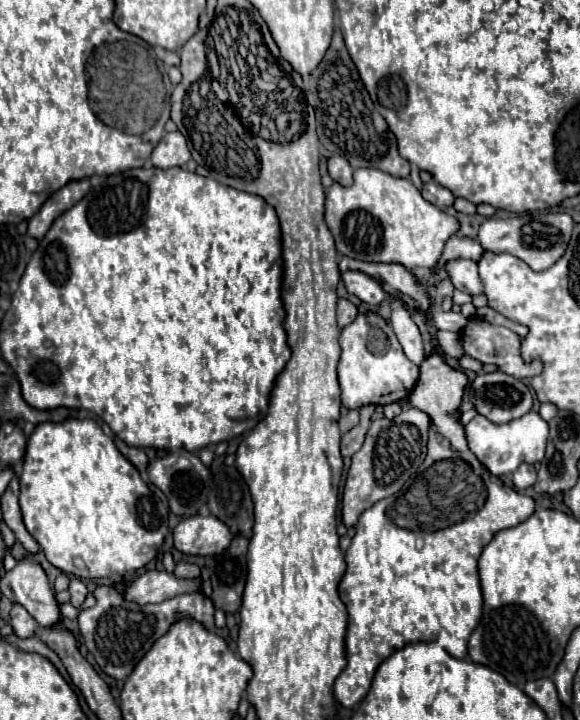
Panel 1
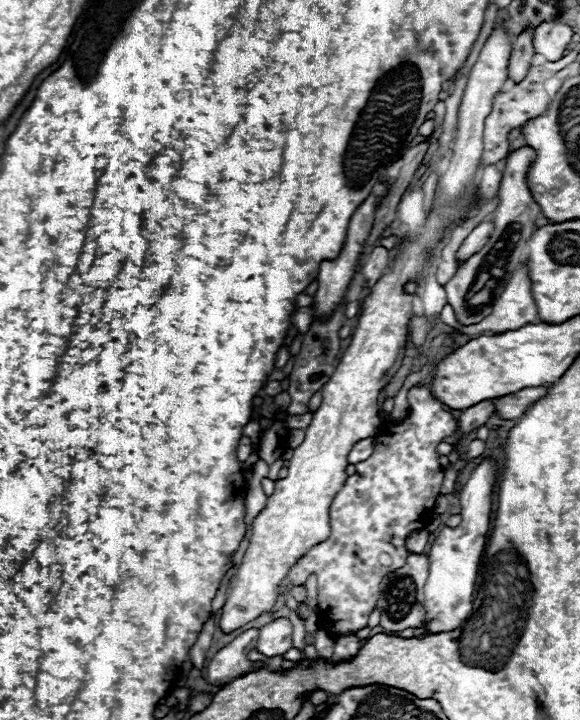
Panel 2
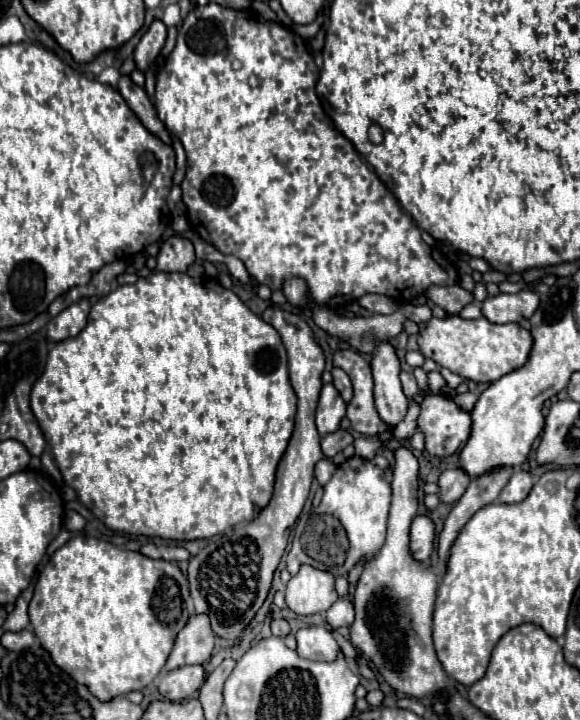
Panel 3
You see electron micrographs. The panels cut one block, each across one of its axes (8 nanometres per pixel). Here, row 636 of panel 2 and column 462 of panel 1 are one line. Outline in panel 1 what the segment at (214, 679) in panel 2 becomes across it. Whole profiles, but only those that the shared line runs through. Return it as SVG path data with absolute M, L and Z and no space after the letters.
M450 236L444 246L444 254L440 256L440 264L444 264L446 260L452 260L452 258L470 258L470 260L478 262L482 258L482 254L484 254L484 250L476 240L472 240L468 236L464 236L464 238Z

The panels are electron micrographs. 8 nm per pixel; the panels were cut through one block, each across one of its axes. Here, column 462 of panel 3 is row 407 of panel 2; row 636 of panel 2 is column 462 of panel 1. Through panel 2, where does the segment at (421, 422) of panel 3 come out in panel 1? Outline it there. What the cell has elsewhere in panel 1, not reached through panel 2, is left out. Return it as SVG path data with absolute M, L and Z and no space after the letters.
M472 318L464 332L464 350L482 364L496 364L514 378L532 378L532 368L520 356L520 336L504 326L494 326L482 318Z

